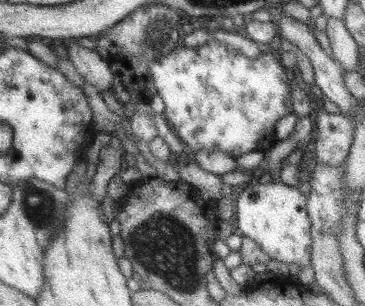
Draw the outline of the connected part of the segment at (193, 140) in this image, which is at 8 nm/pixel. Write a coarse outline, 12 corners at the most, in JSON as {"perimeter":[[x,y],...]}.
{"perimeter":[[208,39],[151,61],[191,153],[278,142],[293,75]]}

